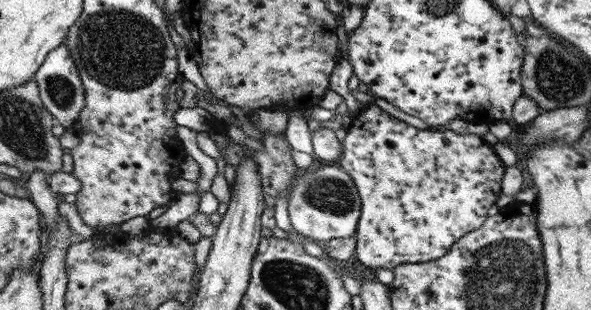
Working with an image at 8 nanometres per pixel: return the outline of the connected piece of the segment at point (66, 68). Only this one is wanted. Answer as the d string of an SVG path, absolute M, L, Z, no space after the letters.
M66 39L63 45L60 45L48 55L47 61L39 67L34 79L39 84L40 96L48 113L55 116L60 121L60 125L65 128L74 126L76 121L79 121L80 113L83 113L84 106L87 105L87 91L83 87L82 77L79 75L75 58L71 56L71 52L66 46Z

